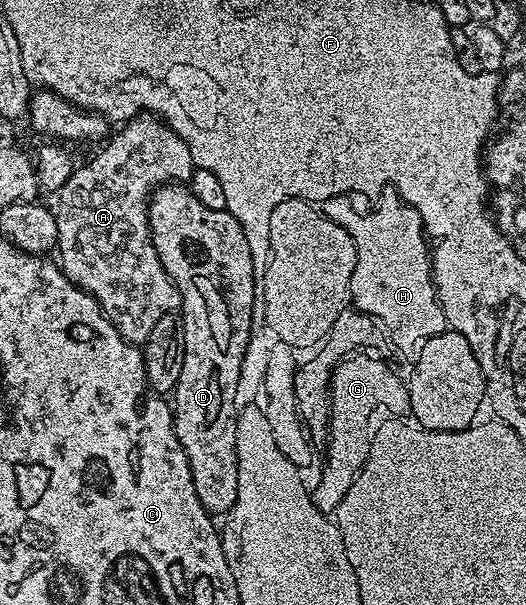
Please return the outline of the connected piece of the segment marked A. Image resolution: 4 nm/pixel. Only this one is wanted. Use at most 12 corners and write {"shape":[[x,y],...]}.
{"shape":[[138,114],[56,192],[61,270],[144,345],[181,295],[149,197],[191,150]]}

